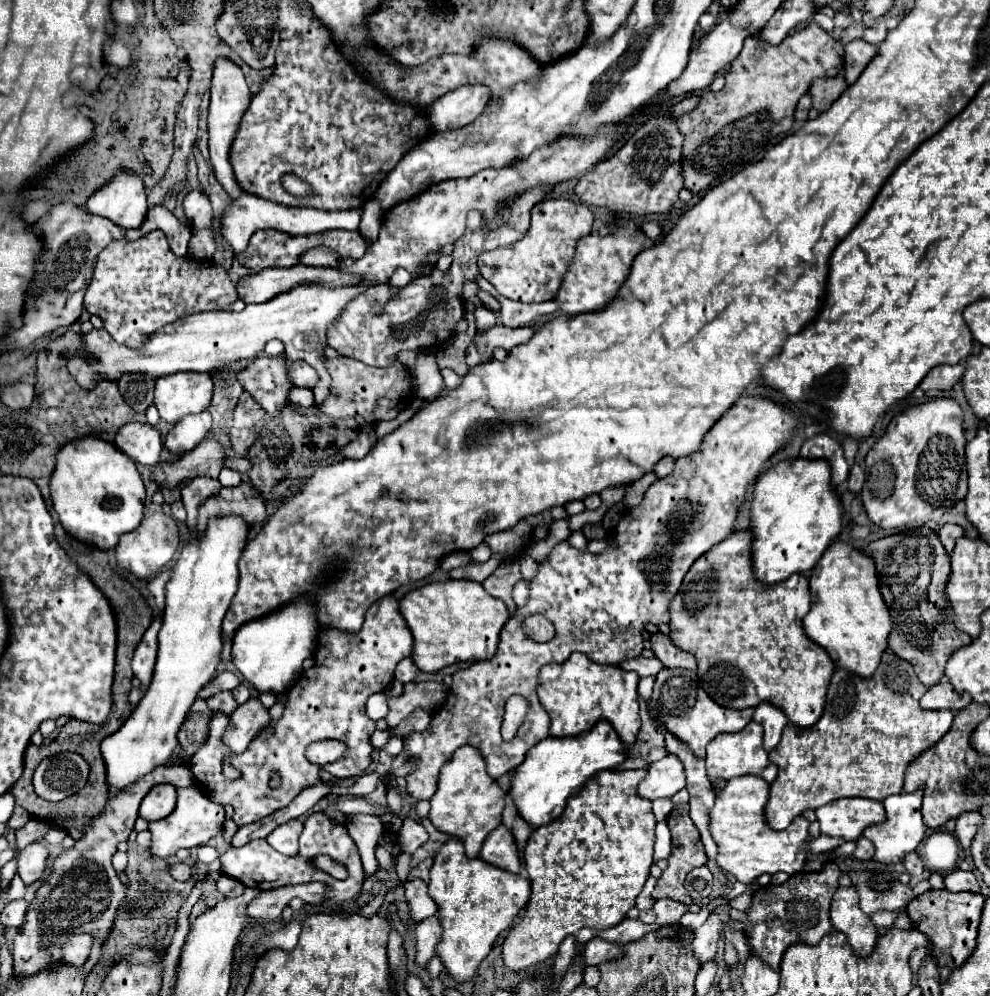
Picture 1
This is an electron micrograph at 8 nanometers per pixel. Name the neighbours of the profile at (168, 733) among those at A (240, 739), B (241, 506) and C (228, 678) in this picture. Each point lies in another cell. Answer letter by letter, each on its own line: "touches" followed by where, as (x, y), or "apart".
A: apart
B: touches (225, 515)
C: touches (206, 684)

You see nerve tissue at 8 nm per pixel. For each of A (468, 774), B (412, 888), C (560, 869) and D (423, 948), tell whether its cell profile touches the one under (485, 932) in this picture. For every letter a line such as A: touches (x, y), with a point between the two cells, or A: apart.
A: touches (463, 847)
B: touches (432, 899)
C: touches (525, 905)
D: touches (441, 933)

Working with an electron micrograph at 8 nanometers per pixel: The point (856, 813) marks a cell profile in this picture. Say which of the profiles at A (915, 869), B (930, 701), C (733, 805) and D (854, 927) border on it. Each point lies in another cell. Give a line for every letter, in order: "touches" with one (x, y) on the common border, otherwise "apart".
A: apart
B: apart
C: touches (832, 836)
D: apart

